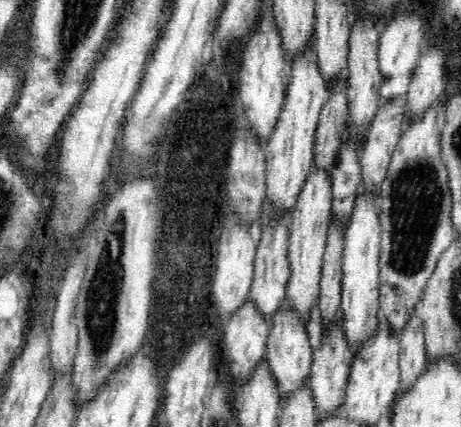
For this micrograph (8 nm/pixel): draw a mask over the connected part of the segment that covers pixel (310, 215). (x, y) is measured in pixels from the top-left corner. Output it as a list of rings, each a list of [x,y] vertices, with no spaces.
[[[313,165],[305,184],[297,197],[296,205],[289,219],[288,259],[290,279],[288,279],[285,303],[294,306],[302,322],[307,325],[310,309],[319,299],[323,257],[326,253],[327,231],[332,219],[332,187],[330,173]]]

